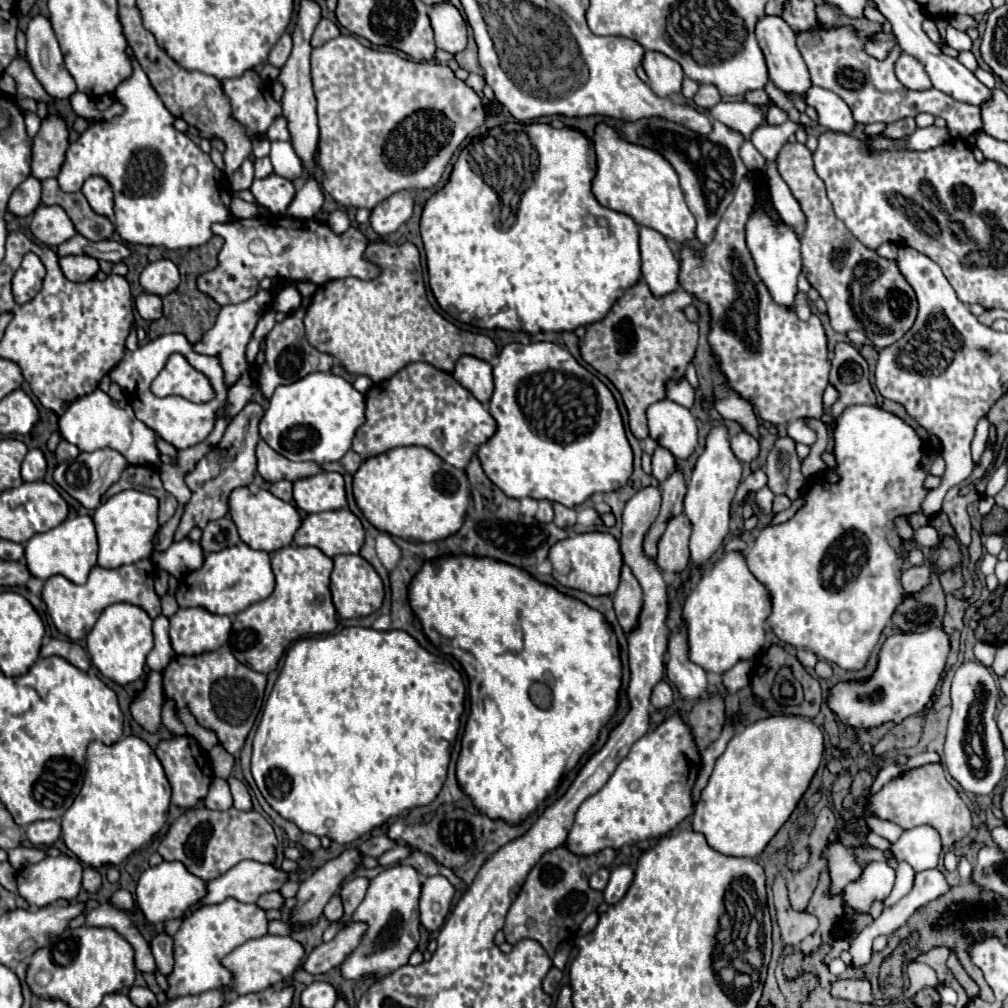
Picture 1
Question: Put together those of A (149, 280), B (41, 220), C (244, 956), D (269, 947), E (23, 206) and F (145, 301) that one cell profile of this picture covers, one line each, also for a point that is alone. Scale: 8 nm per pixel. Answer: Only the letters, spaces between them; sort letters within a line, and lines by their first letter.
A
B
C D
E
F

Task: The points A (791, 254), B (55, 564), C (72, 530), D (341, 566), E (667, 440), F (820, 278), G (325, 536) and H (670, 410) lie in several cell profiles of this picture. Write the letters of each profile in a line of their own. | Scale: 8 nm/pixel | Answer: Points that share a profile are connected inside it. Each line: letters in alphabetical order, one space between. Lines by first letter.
A
B C
D
E H
F
G

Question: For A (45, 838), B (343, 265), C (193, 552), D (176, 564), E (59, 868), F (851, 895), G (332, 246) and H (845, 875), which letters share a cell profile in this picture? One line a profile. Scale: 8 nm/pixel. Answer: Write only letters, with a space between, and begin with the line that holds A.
A
B G
C D
E
F
H

